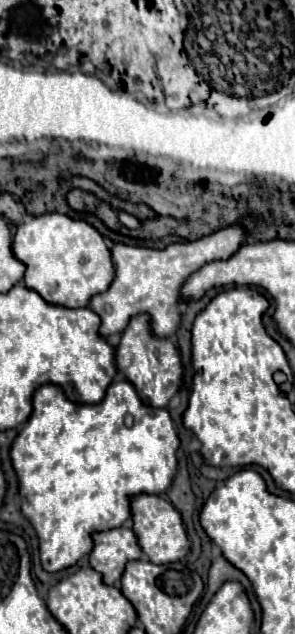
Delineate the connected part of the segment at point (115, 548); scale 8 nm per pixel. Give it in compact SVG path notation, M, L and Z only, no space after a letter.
M130 527L98 531L92 535L94 547L90 553L90 567L102 575L106 585L118 585L124 565L140 559L142 549Z

